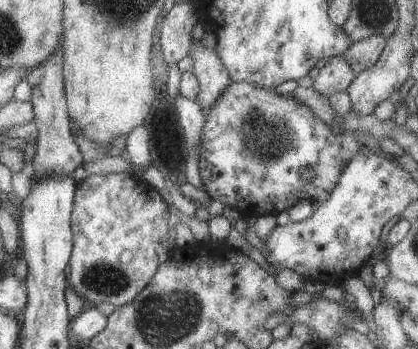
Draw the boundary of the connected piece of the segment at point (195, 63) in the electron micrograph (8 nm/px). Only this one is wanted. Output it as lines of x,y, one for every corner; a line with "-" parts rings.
200,42
192,43
187,55
192,59
192,73
199,83
196,101
203,111
216,103
218,95
230,85
227,69
218,59
215,49
207,48

